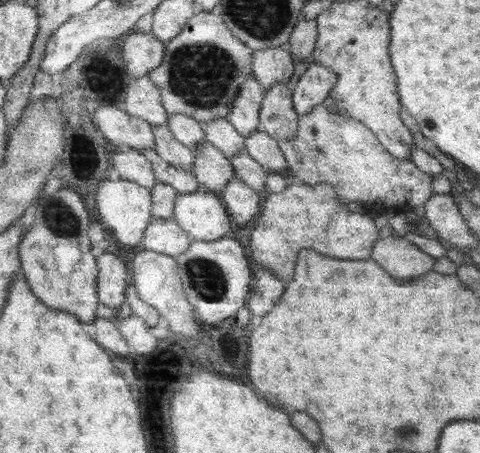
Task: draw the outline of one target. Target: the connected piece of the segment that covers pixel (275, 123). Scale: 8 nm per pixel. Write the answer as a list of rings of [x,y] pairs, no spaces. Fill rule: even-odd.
[[[280,83],[266,89],[258,121],[260,129],[277,141],[294,139],[298,115],[293,106],[293,90]]]

